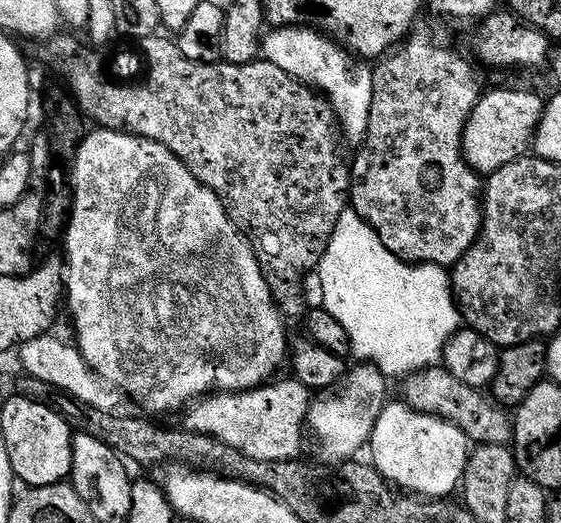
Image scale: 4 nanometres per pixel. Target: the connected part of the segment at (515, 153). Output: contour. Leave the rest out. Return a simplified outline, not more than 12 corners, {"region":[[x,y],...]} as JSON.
{"region":[[479,93],[462,133],[485,176],[531,149],[543,95]]}

